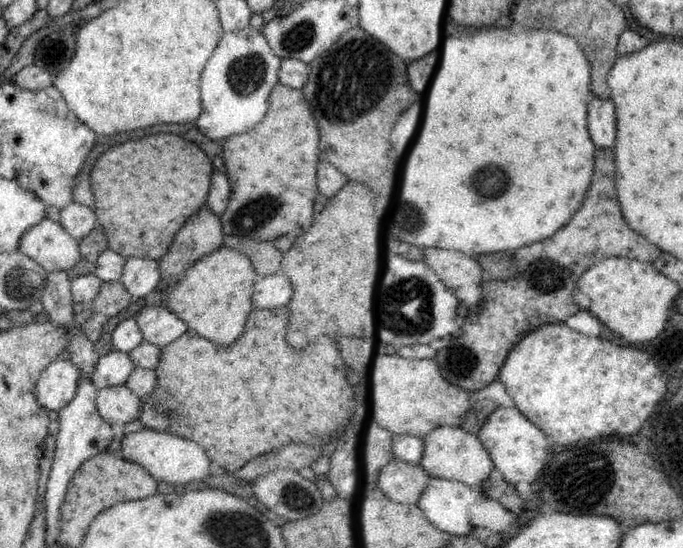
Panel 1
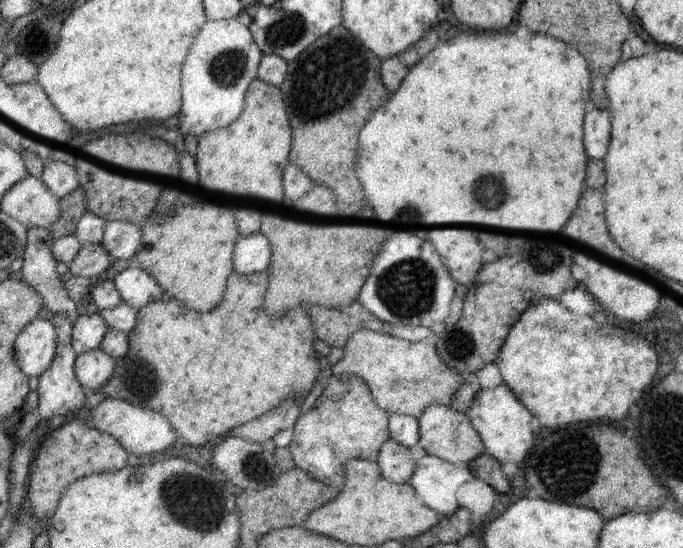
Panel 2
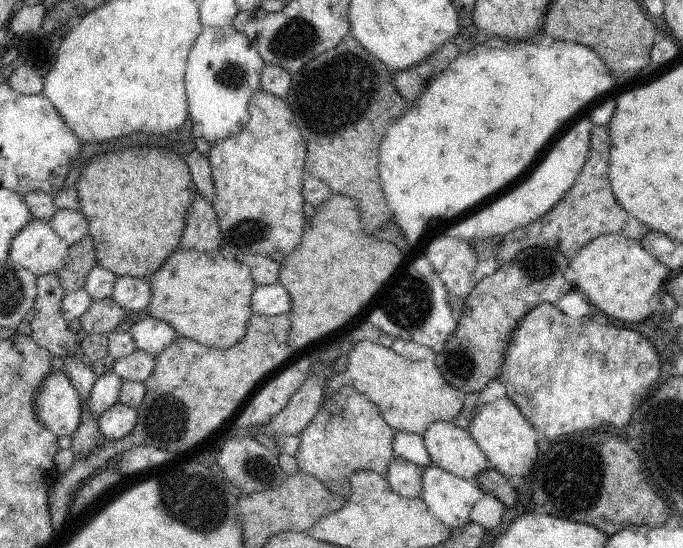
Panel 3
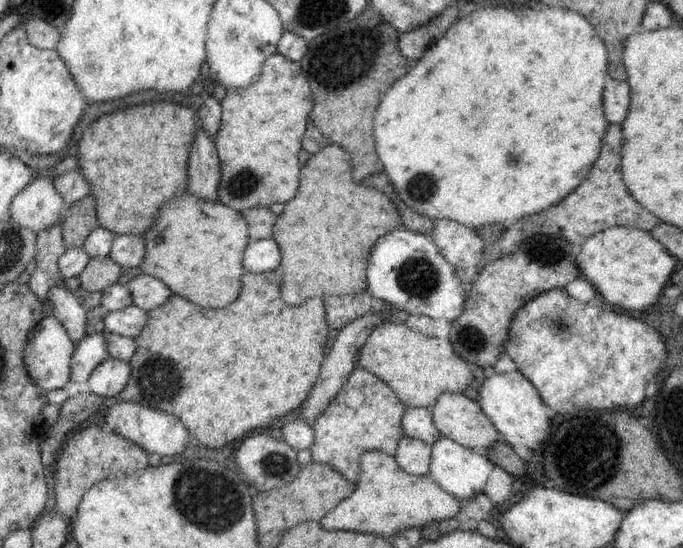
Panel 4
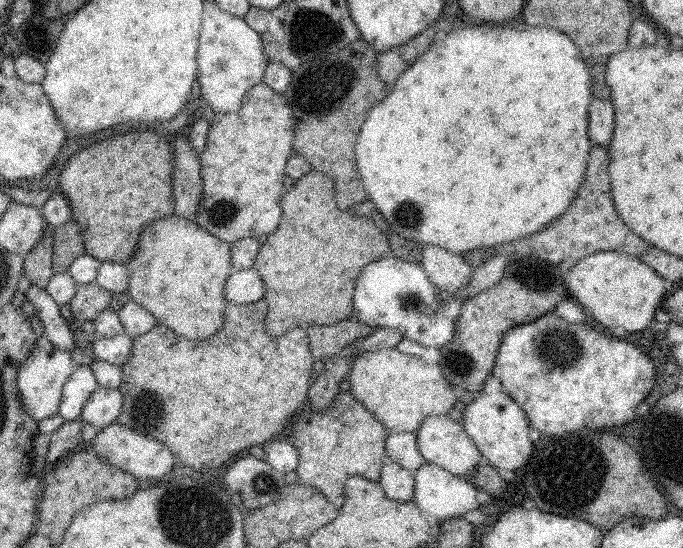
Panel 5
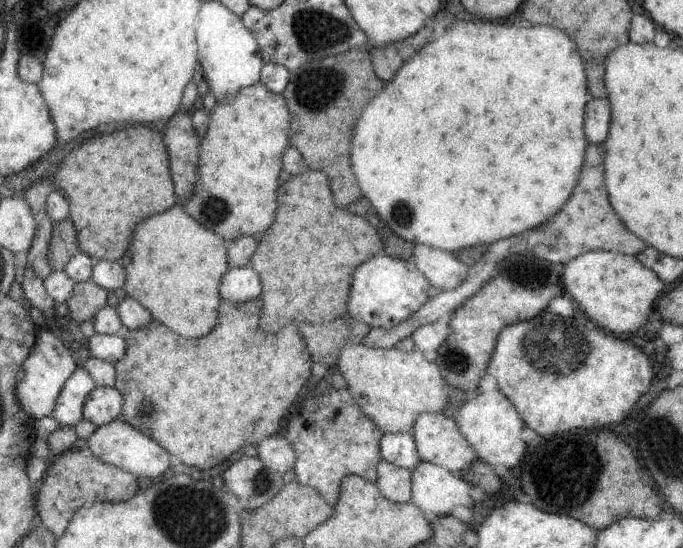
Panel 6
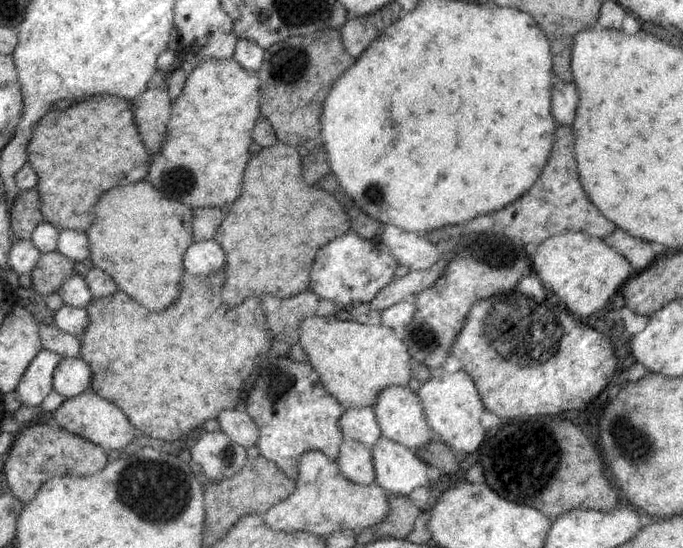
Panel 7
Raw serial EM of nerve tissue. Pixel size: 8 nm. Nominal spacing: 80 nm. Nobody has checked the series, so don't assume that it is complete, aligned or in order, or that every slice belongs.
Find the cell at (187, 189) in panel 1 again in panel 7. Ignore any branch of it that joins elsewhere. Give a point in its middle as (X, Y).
(80, 153)

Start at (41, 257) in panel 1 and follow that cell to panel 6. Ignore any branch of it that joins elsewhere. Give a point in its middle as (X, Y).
(14, 226)

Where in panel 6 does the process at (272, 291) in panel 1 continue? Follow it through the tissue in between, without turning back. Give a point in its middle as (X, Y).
(242, 285)

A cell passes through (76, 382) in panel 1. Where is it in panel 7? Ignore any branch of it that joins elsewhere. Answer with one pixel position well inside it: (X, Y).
(19, 340)

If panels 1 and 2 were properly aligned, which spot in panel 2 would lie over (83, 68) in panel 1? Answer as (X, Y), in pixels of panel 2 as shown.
(68, 60)

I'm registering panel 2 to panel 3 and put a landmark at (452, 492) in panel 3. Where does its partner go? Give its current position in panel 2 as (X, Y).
(437, 474)

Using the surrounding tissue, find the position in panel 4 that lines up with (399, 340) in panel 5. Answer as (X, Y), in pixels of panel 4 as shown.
(407, 313)

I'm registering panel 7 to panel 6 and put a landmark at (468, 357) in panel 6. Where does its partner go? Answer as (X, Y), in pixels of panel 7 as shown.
(439, 336)

